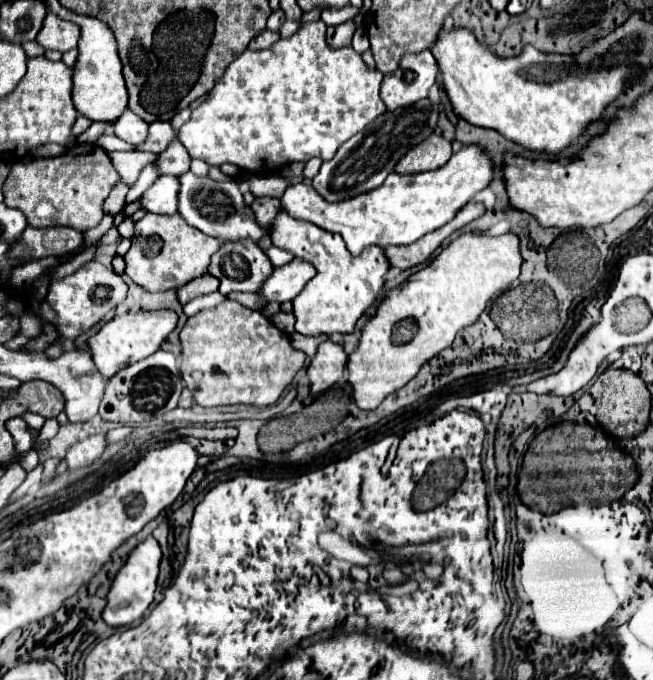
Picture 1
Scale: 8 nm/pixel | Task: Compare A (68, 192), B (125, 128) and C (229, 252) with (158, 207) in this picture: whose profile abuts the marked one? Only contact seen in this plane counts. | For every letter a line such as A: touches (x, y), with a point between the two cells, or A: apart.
A: apart
B: apart
C: apart

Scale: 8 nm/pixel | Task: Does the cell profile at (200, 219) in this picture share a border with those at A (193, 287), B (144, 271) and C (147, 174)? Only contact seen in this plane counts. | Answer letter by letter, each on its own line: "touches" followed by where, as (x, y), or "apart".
A: apart
B: touches (197, 229)
C: apart

